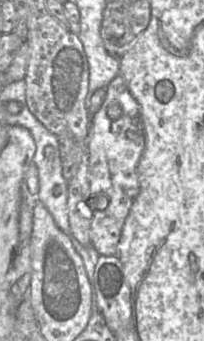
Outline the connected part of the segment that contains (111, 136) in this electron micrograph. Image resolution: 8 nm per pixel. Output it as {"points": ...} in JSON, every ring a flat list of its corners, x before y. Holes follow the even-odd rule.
{"points":[[121,75,116,76,107,87,107,96,101,109,92,117,85,152,88,156,88,180,91,191,95,195,105,195,108,206,94,214,90,227,90,247,97,255,115,256,119,254,119,243,122,238,126,220,131,212,139,192,139,165,146,148,146,130,142,119,142,110,126,85],[110,103,118,103,122,108,122,115,118,120,111,120,107,115]]}

